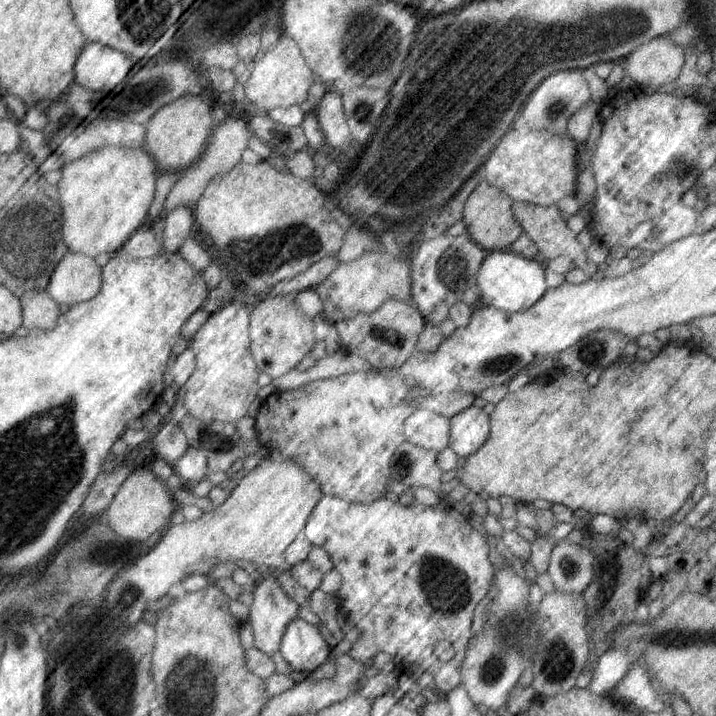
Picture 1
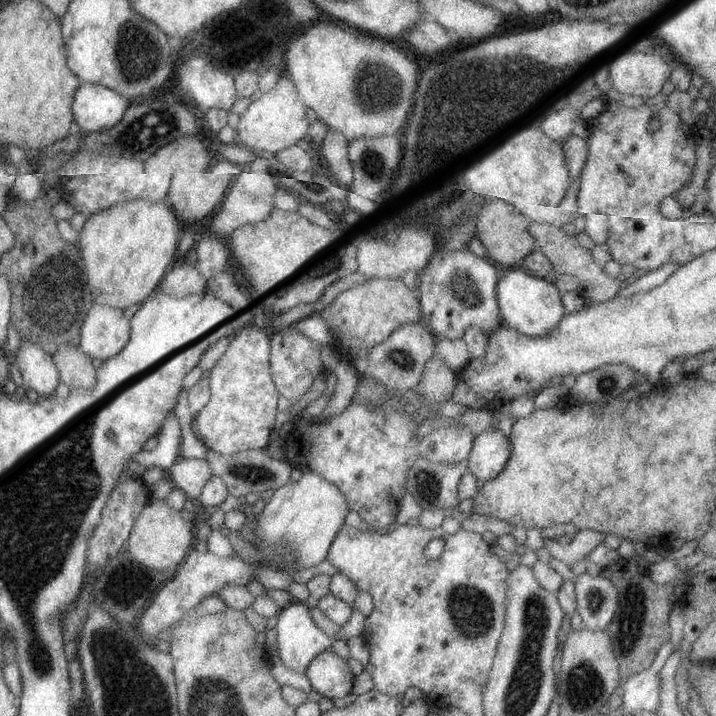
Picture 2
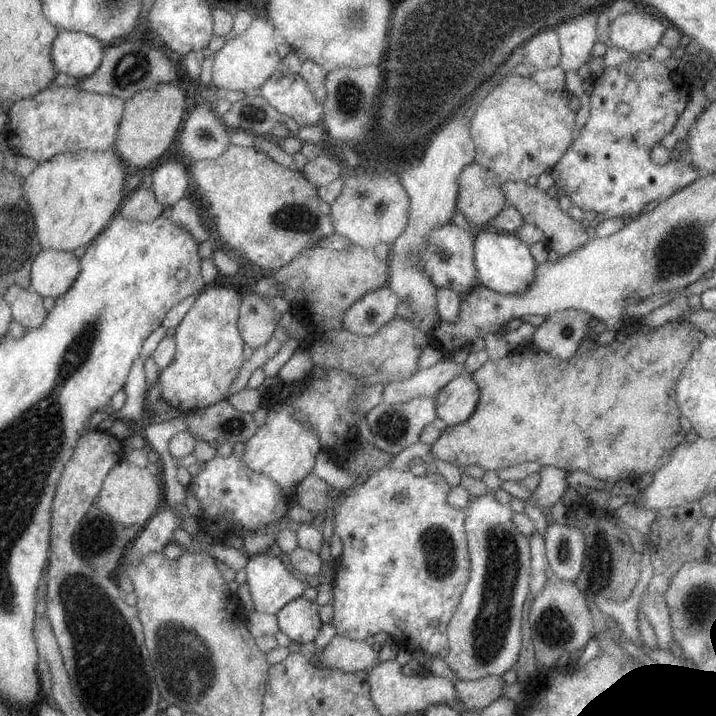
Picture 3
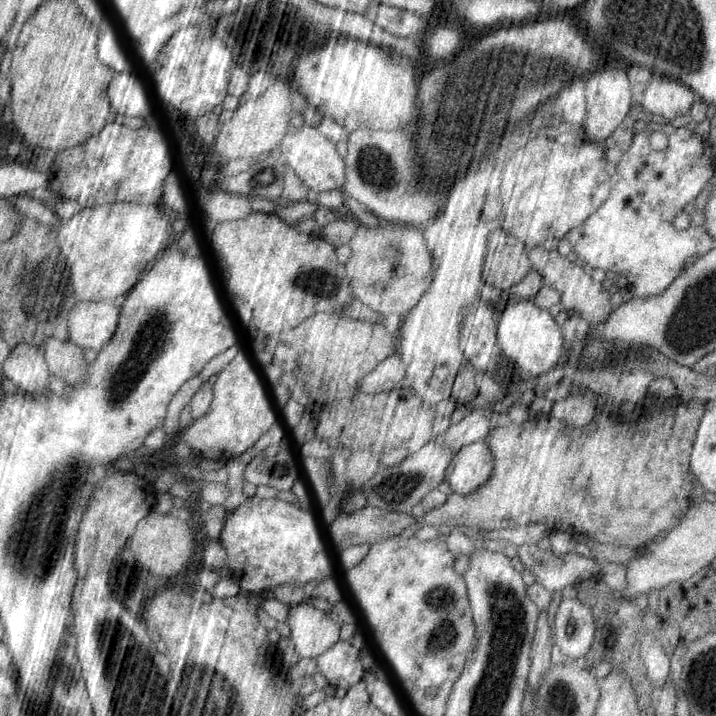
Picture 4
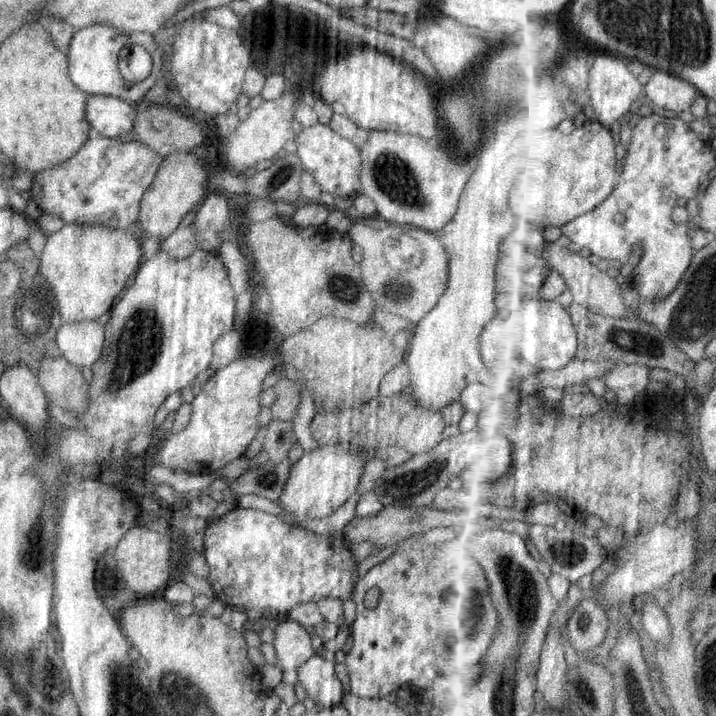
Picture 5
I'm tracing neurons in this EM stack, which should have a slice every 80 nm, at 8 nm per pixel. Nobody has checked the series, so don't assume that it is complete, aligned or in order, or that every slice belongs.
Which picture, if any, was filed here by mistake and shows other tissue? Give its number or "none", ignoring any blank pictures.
none

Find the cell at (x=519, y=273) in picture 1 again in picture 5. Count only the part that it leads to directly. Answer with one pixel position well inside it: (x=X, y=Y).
(x=542, y=334)

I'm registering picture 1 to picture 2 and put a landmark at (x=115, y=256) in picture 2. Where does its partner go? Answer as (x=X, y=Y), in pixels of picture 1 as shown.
(x=87, y=211)

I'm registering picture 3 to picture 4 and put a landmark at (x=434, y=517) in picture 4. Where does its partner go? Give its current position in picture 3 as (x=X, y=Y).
(x=426, y=451)

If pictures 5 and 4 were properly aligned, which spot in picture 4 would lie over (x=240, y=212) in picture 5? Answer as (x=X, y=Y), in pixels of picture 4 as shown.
(x=220, y=213)

